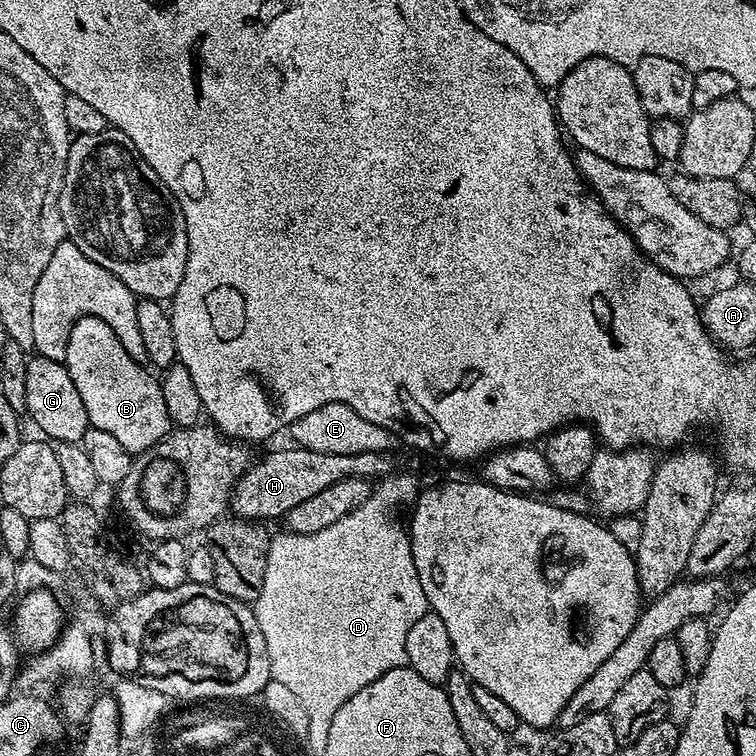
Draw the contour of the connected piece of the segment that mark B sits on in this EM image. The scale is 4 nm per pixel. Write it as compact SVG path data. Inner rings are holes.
M82 316L73 324L72 329L68 331L68 345L62 363L68 369L70 379L82 398L82 406L86 406L88 423L91 427L106 430L106 434L112 435L120 445L126 446L126 450L133 454L155 449L156 444L168 435L170 421L160 389L161 381L156 376L152 377L147 372L149 369L141 361L126 354L126 346L118 342L118 334L114 334L114 330L110 330L110 326L102 322L102 318Z

